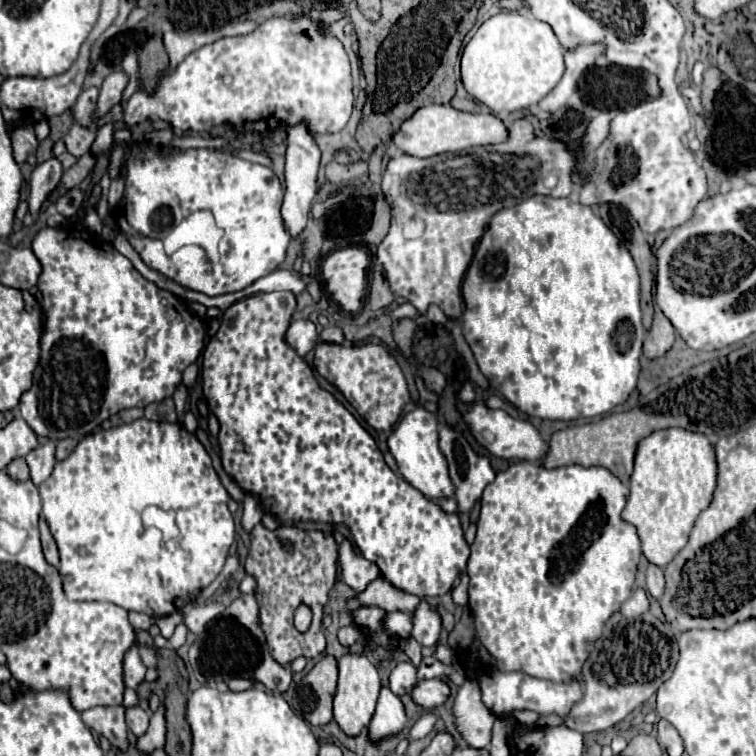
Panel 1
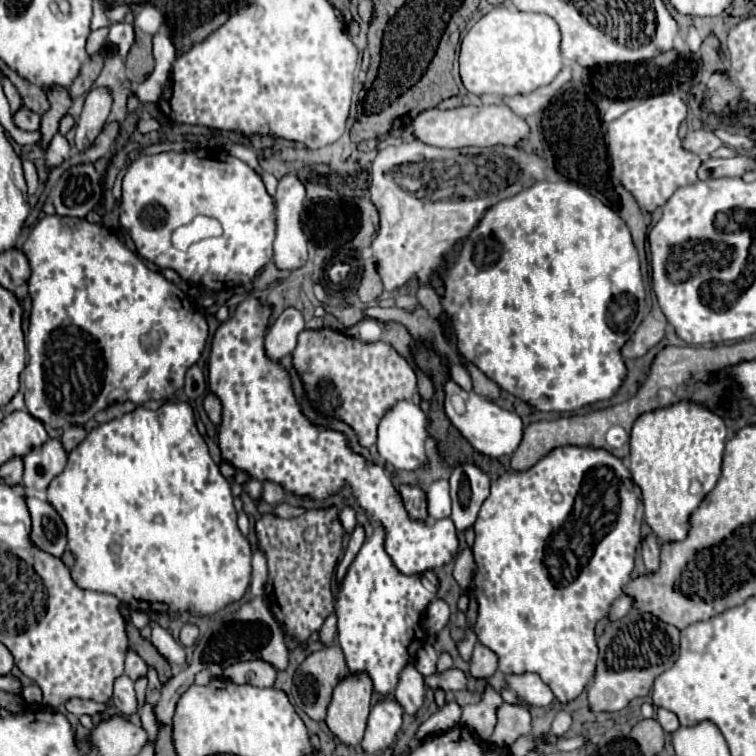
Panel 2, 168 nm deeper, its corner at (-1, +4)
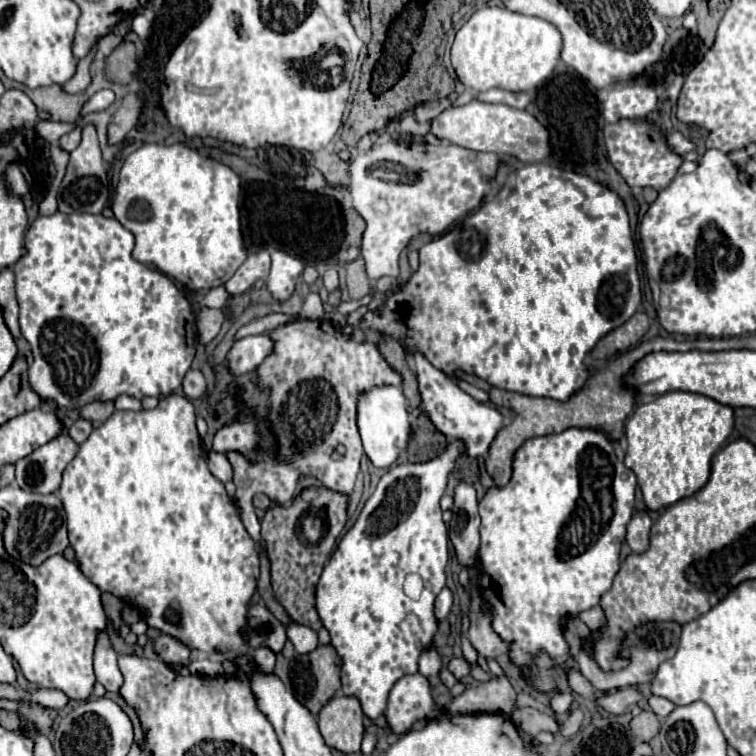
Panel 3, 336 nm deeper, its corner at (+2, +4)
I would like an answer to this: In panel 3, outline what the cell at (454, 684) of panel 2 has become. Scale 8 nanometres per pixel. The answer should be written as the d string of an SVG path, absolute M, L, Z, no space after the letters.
M453 658L453 660L449 662L449 672L451 672L457 680L463 680L463 672L465 672L465 676L469 674L469 664L467 664L463 658Z

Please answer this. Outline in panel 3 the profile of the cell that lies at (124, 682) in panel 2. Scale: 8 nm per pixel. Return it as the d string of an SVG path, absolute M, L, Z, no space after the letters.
M99 634L95 648L95 676L107 692L119 692L123 686L123 674L117 666L117 654L111 648L107 634Z

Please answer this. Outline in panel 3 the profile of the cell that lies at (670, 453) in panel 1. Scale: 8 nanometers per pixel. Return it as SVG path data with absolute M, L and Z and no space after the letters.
M667 392L649 404L637 406L625 426L625 436L627 436L625 466L631 468L637 476L647 510L655 510L655 512L663 510L663 508L699 492L709 480L713 454L721 448L721 444L727 440L731 430L733 430L733 408L723 406L703 394Z

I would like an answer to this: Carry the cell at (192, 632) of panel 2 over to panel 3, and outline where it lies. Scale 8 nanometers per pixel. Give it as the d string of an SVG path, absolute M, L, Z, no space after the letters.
M161 634L155 640L155 650L159 652L159 656L163 658L163 662L189 662L189 646L183 646L183 642L179 642L177 638L171 638L169 634Z

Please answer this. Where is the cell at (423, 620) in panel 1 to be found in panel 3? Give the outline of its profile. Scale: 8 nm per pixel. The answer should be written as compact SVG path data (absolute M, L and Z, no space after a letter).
M443 588L441 594L439 594L437 600L435 600L435 616L437 616L439 622L447 618L447 614L449 614L449 610L451 610L451 604L453 604L451 592L449 592L449 588Z

